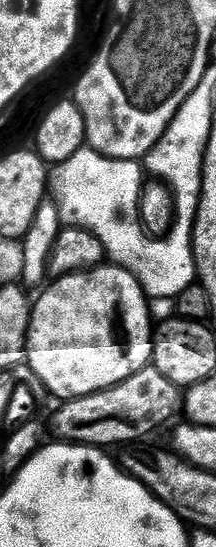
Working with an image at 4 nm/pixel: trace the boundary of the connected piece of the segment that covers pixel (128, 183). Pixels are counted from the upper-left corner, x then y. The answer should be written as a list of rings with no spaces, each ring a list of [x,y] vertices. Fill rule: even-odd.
[[[84,147],[77,151],[77,155],[73,155],[69,159],[65,159],[61,164],[54,166],[50,170],[49,173],[49,197],[50,200],[56,207],[56,210],[59,212],[59,220],[62,222],[64,226],[74,227],[76,229],[84,229],[85,231],[89,231],[93,235],[97,235],[97,239],[101,239],[101,243],[103,244],[104,254],[114,264],[118,265],[121,269],[127,269],[128,272],[134,275],[136,281],[138,281],[139,285],[142,287],[143,292],[147,294],[148,298],[157,297],[172,297],[178,298],[180,293],[183,293],[188,289],[189,286],[194,284],[197,279],[197,274],[195,271],[195,254],[194,254],[194,232],[187,229],[187,225],[179,225],[178,221],[174,221],[173,225],[175,228],[179,229],[179,233],[175,233],[172,230],[166,236],[160,239],[152,239],[147,230],[143,228],[140,219],[139,219],[139,195],[143,190],[145,178],[145,169],[139,161],[115,161],[111,157],[106,157],[105,155],[101,155],[96,152],[95,149],[90,147]]]

